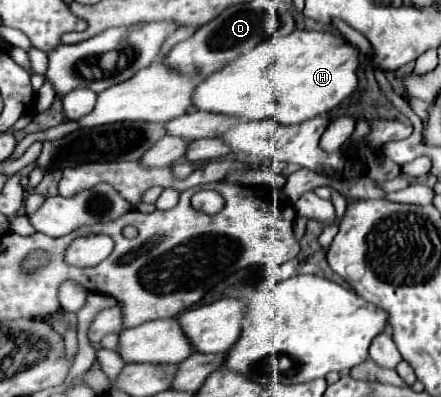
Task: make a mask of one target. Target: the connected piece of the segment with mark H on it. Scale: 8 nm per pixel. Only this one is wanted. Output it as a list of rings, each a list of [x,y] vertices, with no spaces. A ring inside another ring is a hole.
[[[298,29],[286,37],[272,37],[272,39],[266,39],[262,43],[258,43],[252,51],[236,57],[232,63],[228,63],[224,69],[212,73],[210,77],[206,77],[194,91],[192,99],[194,99],[194,105],[200,109],[200,111],[212,111],[212,113],[224,113],[224,115],[232,115],[232,117],[238,117],[240,121],[258,121],[258,119],[278,119],[280,123],[284,125],[294,125],[294,123],[302,123],[306,119],[312,119],[312,117],[318,117],[322,113],[328,113],[332,111],[336,105],[340,105],[344,99],[348,99],[356,87],[358,87],[358,77],[356,77],[356,71],[358,71],[358,65],[360,65],[360,53],[350,47],[342,37],[336,37],[332,33],[326,33],[326,31],[304,31],[304,29]]]

